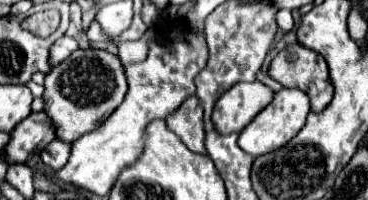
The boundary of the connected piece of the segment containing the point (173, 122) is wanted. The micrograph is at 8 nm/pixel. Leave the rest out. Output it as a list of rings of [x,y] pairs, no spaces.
[[[189,96],[179,110],[167,118],[167,126],[187,144],[189,150],[205,154],[205,130],[203,130],[203,106],[197,96]]]

